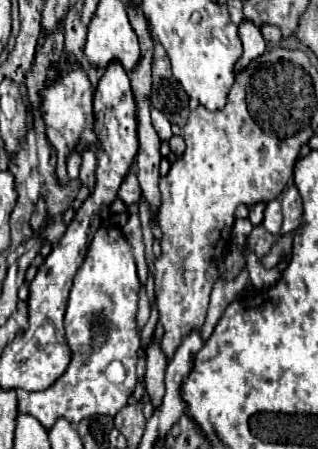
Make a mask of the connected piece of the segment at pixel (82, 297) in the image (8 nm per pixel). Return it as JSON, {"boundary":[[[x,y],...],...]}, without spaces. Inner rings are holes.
{"boundary":[[[100,227],[92,239],[84,263],[78,267],[74,285],[70,291],[64,327],[66,339],[72,349],[72,361],[62,379],[42,393],[22,395],[18,411],[34,415],[46,429],[54,425],[58,417],[68,419],[72,425],[90,415],[116,415],[132,395],[136,385],[136,351],[140,349],[140,335],[136,331],[136,307],[138,307],[138,275],[132,257],[132,247],[126,241],[122,229]],[[112,361],[122,361],[126,367],[126,379],[116,385],[104,375]]]}

